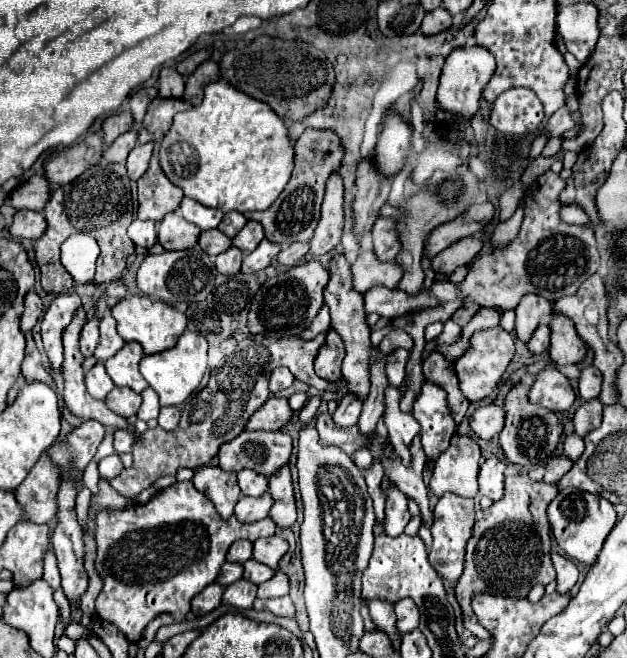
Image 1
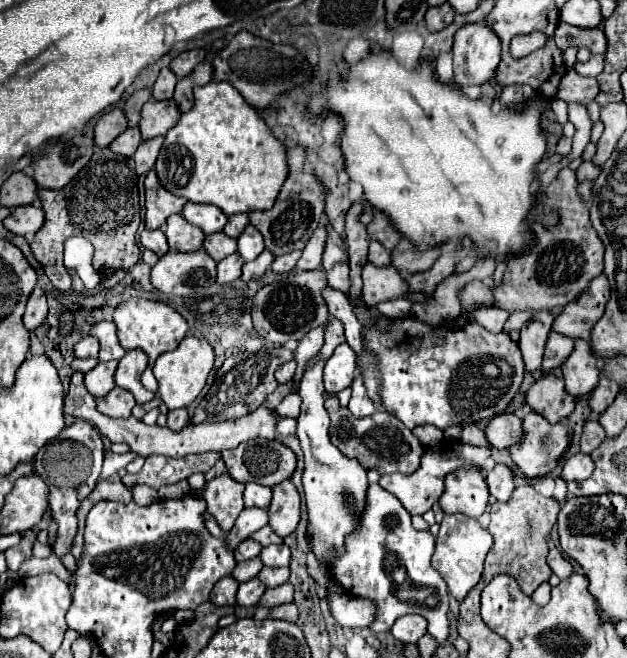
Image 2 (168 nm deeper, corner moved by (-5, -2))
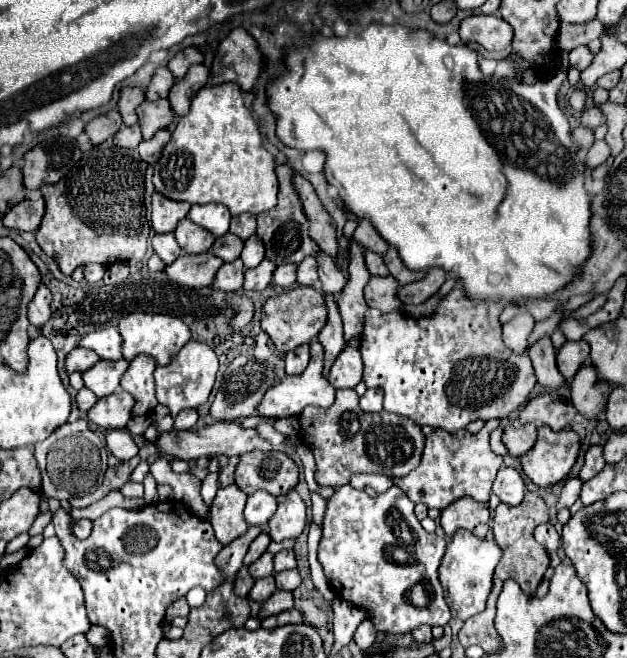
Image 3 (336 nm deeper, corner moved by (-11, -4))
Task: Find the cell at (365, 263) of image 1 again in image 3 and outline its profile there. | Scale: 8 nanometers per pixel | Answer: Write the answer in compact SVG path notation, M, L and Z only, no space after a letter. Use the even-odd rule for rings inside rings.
M371 276L371 280L365 286L365 300L371 308L377 308L381 312L395 312L403 304L397 296L399 282L391 276Z

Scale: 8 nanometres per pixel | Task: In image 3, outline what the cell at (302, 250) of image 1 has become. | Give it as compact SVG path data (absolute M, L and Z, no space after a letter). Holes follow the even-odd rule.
M281 264L273 272L273 282L279 284L279 286L283 286L283 288L291 288L297 282L295 280L297 278L295 272L297 272L297 266L295 264Z

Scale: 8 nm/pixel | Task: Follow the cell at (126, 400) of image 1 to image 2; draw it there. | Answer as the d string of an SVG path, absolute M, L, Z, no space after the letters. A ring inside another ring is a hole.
M113 388L107 396L97 400L97 410L109 418L129 418L133 406L133 394L121 388Z

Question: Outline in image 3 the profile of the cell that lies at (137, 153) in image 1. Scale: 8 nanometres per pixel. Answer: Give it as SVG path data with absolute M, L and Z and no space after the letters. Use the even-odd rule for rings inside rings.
M159 130L151 140L143 140L137 146L141 160L147 162L147 164L155 164L161 158L163 146L169 142L169 138L171 138L171 132L169 130Z

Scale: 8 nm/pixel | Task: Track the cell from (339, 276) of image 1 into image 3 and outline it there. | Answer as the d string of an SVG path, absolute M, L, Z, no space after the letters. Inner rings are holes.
M295 172L295 188L303 200L303 206L305 206L305 214L311 222L311 228L309 228L309 234L311 238L317 242L319 250L323 250L325 254L331 254L331 258L337 260L339 256L339 242L337 242L337 236L335 236L335 222L333 218L327 214L327 210L323 208L319 196L315 194L313 186L301 176Z

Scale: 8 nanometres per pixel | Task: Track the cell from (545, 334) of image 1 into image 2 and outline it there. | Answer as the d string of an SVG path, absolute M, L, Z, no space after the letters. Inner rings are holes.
M557 332L549 334L549 340L545 344L545 356L543 356L543 370L555 370L559 368L569 354L573 352L573 338L567 336L557 336Z

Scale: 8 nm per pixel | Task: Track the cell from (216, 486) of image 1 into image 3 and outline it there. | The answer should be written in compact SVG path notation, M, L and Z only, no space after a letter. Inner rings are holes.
M235 484L217 490L217 496L211 504L209 522L215 530L215 538L221 544L229 544L247 530L247 522L243 518L245 500L247 494L243 494Z

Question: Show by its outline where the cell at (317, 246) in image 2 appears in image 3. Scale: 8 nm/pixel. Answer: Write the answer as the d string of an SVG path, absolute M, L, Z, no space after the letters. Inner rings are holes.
M307 256L299 268L297 268L297 282L305 286L317 286L317 266L315 266L315 256Z

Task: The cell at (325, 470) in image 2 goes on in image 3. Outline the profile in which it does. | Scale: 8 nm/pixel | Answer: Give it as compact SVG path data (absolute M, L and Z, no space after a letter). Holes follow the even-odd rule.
M325 294L325 302L327 302L327 310L329 310L329 318L325 328L319 332L319 342L325 348L325 368L323 368L323 376L329 376L329 368L333 366L337 354L345 348L345 340L343 340L343 324L339 318L339 310L335 304L335 296L327 296Z

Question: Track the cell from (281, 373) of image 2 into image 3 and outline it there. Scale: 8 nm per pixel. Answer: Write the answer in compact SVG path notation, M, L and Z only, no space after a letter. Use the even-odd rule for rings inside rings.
M309 344L297 346L295 350L291 350L291 354L285 354L285 372L289 376L301 374L309 364Z

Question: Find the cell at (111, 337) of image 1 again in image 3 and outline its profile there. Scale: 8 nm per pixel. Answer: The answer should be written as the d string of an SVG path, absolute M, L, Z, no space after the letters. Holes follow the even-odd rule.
M103 326L81 340L83 348L95 350L103 360L119 360L121 356L121 334L115 326Z

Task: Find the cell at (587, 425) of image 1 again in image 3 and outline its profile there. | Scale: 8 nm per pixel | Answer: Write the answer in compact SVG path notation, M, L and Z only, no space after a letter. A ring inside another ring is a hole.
M593 444L589 446L589 450L585 452L585 464L581 468L581 480L589 480L593 476L597 476L601 470L605 468L605 458L603 458L603 446L601 444Z

